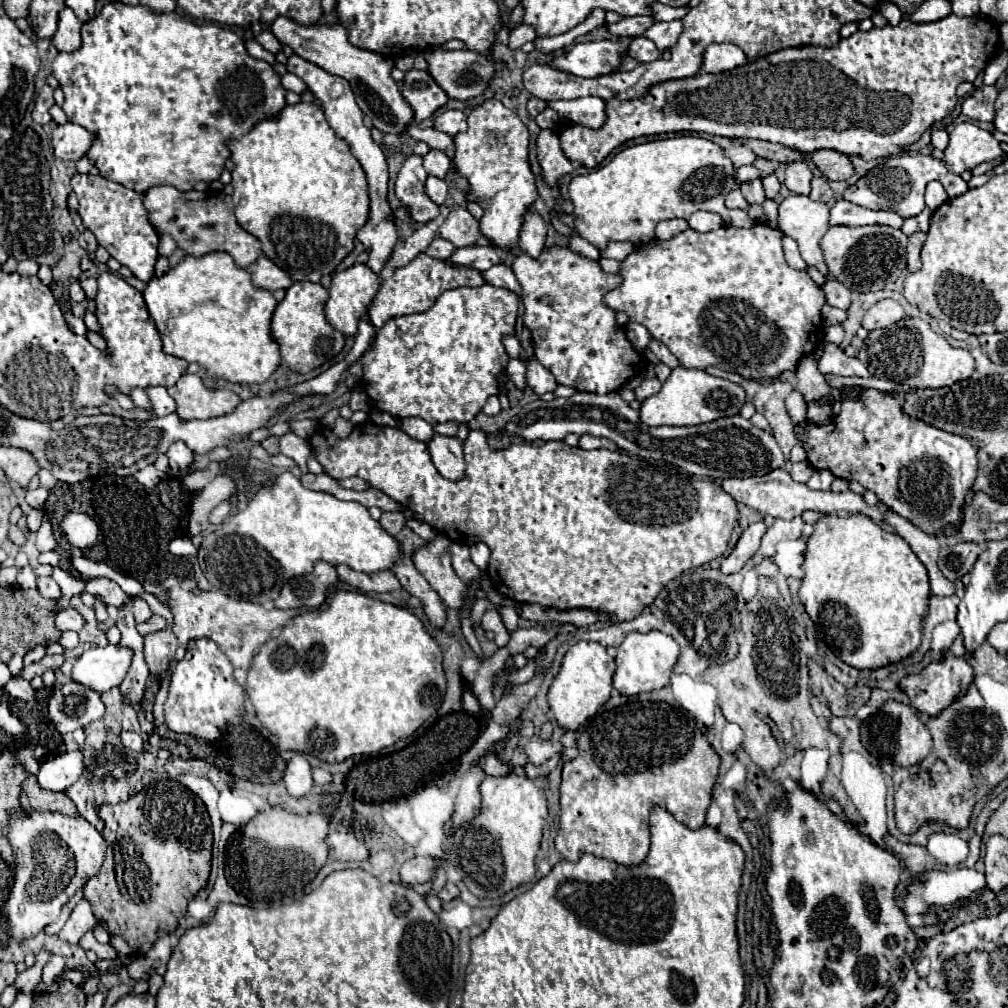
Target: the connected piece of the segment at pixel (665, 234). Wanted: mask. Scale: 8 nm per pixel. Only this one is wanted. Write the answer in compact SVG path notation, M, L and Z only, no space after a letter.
M663 220L655 228L655 236L659 240L671 240L673 236L677 236L679 232L683 232L687 228L689 228L689 224L685 220Z

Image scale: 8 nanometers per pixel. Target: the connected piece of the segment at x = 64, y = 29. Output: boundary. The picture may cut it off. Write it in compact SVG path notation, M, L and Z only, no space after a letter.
M63 8L59 14L59 28L55 36L51 38L53 46L59 52L75 52L81 46L81 22L77 16L71 12L71 8Z

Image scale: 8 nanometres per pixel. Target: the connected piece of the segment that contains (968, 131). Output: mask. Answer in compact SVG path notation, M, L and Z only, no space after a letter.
M973 122L957 124L949 138L951 140L945 150L945 164L951 174L963 174L983 162L1007 158L999 140Z

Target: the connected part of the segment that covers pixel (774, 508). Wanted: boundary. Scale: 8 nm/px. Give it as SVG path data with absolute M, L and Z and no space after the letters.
M775 470L769 472L767 476L753 476L753 478L725 478L721 480L721 488L729 492L737 502L743 502L745 506L757 510L761 516L771 516L771 518L783 518L791 520L795 516L801 516L805 510L815 510L821 514L833 514L833 512L847 512L847 514L865 514L873 518L875 522L883 520L883 510L887 510L885 504L877 506L867 506L865 500L859 494L853 492L815 492L807 488L801 482L795 482L787 470Z

